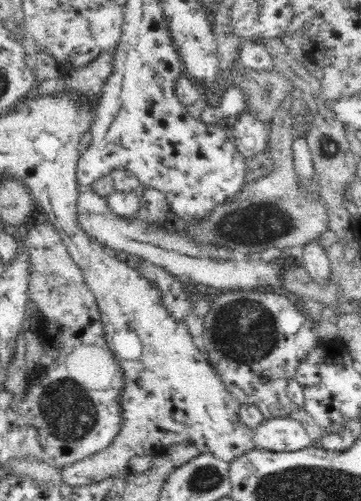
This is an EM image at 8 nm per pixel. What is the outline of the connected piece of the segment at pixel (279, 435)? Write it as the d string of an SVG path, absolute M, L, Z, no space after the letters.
M292 414L265 419L255 429L253 443L256 447L275 453L296 452L315 445L306 433L304 424Z

